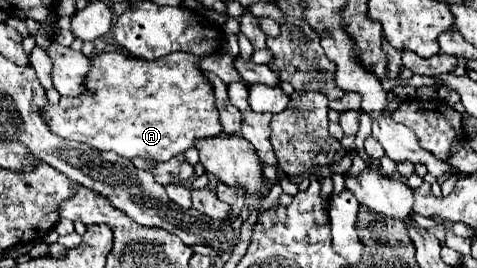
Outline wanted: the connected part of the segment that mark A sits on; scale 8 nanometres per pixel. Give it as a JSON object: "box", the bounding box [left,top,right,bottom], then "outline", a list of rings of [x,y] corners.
{"box":[42,52,222,162],"outline":[[[102,52],[90,60],[90,70],[84,78],[84,92],[76,98],[60,98],[58,104],[46,104],[42,108],[42,118],[48,128],[66,140],[76,140],[98,148],[102,152],[110,150],[122,158],[146,158],[154,162],[166,162],[186,148],[194,146],[194,140],[216,136],[222,132],[220,116],[214,106],[212,86],[198,68],[200,56],[186,56],[184,52],[174,52],[162,60],[136,60],[126,58],[122,52]]]}

